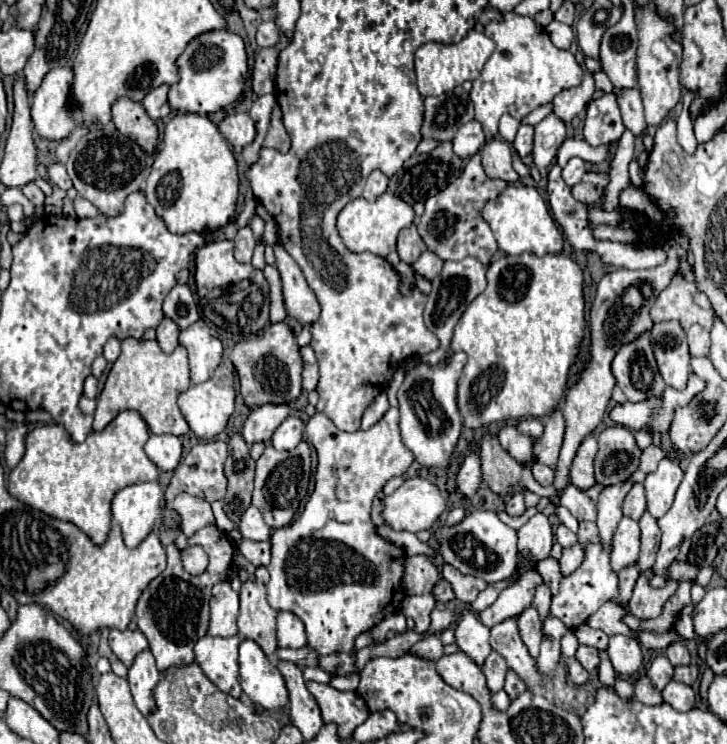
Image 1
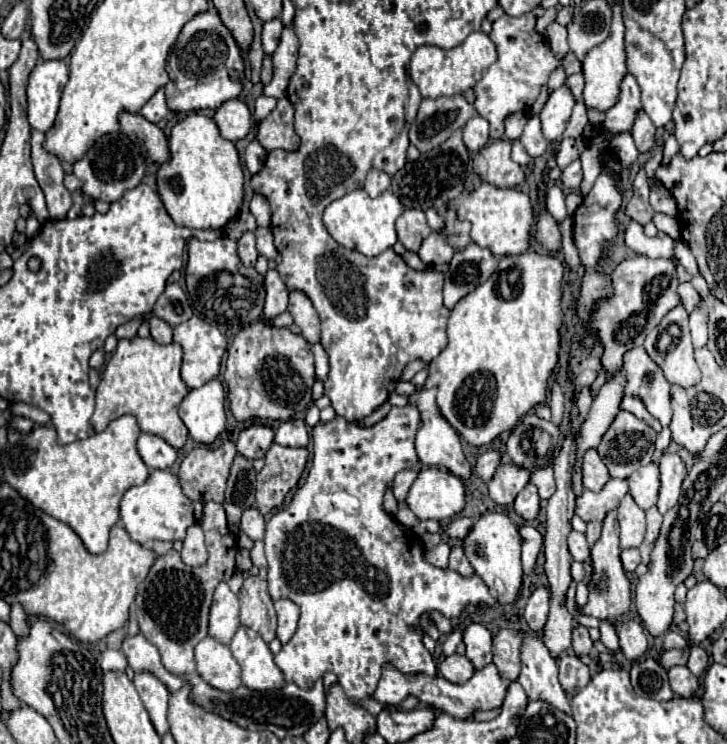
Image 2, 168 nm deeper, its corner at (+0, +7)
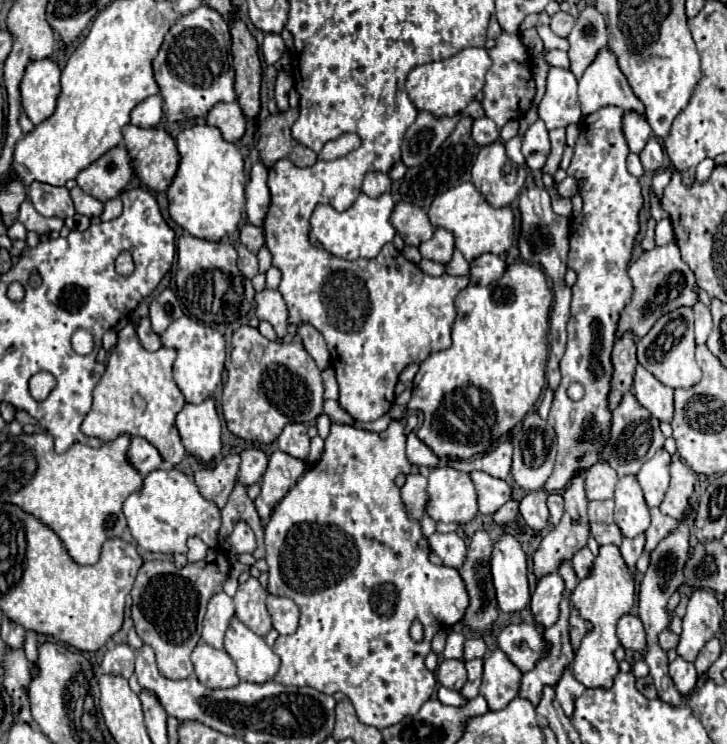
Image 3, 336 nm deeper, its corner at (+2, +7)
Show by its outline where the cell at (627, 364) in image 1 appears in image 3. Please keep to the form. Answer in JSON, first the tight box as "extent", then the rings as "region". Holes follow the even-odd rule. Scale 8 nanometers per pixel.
{"extent":[634,366,672,422],"region":[[[636,366],[634,374],[634,396],[640,406],[644,406],[652,416],[656,416],[660,422],[672,420],[672,388],[664,386],[660,380],[656,380],[654,374],[644,370],[644,366]]]}

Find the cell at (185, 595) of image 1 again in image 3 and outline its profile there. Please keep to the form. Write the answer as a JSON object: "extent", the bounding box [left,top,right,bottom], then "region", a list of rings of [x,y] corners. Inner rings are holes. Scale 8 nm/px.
{"extent":[132,548,230,680],"region":[[[212,548],[204,562],[186,564],[184,568],[176,568],[172,560],[152,560],[144,562],[140,568],[132,588],[132,620],[144,644],[154,648],[158,670],[166,678],[180,680],[192,676],[194,666],[190,662],[190,654],[202,634],[200,626],[206,614],[206,604],[222,590],[228,574],[230,562],[226,550]]]}

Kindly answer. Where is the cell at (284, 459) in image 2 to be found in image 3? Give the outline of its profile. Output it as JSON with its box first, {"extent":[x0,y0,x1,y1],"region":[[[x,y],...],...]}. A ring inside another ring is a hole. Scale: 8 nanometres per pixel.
{"extent":[254,450,306,520],"region":[[[282,450],[272,452],[268,460],[268,468],[262,476],[262,492],[254,500],[262,520],[272,514],[274,506],[284,498],[290,486],[304,474],[304,470],[306,466],[300,458],[292,458],[290,454],[284,454]]]}

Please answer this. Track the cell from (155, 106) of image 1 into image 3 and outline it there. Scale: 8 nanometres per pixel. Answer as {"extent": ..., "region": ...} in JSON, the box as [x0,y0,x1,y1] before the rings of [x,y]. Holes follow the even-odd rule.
{"extent":[130,94,162,128],"region":[[[156,94],[152,98],[146,98],[144,102],[140,102],[134,110],[132,110],[132,118],[130,122],[134,126],[140,126],[140,128],[154,128],[158,126],[160,118],[162,118],[162,96]]]}

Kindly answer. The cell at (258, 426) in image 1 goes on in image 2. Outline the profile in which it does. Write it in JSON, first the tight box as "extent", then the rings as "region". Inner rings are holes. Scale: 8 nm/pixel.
{"extent":[236,426,274,460],"region":[[[250,426],[248,430],[240,432],[240,438],[236,442],[238,454],[248,458],[248,460],[256,460],[256,458],[264,458],[264,454],[268,452],[270,444],[272,444],[274,432],[266,426]]]}

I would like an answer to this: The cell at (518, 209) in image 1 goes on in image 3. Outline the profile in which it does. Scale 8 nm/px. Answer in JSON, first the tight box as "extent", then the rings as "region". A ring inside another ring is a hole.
{"extent":[428,182,514,262],"region":[[[464,182],[454,186],[452,190],[440,194],[434,198],[430,210],[428,210],[430,222],[434,228],[444,228],[454,234],[456,248],[464,254],[464,258],[470,262],[472,258],[490,252],[496,256],[502,256],[510,250],[514,242],[514,212],[510,206],[494,208],[486,202],[486,198],[474,188],[472,182]]]}

